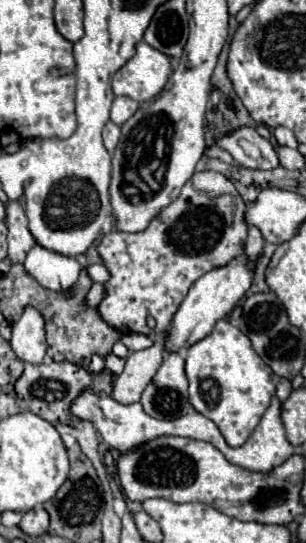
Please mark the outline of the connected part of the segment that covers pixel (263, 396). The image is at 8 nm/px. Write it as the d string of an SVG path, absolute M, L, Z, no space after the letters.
M226 319L218 321L210 335L188 347L186 377L190 383L190 403L198 413L212 419L230 447L242 445L276 393L278 375L256 355L250 339Z

